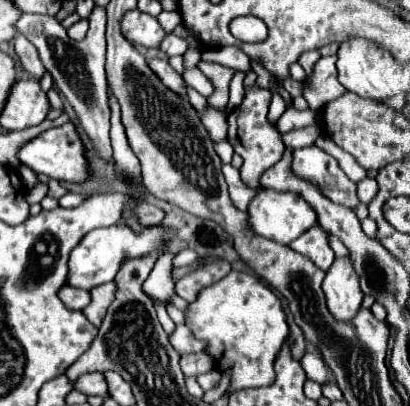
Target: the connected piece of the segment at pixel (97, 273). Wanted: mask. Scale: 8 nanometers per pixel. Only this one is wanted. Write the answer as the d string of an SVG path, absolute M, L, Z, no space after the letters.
M113 224L113 226L107 226L107 228L91 230L79 242L79 246L75 246L73 252L71 252L67 284L73 286L73 288L81 288L81 290L93 290L95 286L111 282L115 278L121 262L127 256L131 256L131 258L143 256L143 254L151 252L155 246L159 246L161 240L165 240L165 250L167 250L167 244L171 242L171 236L169 236L169 230L165 226L147 228L143 234L135 234L131 228L127 228L123 224Z

